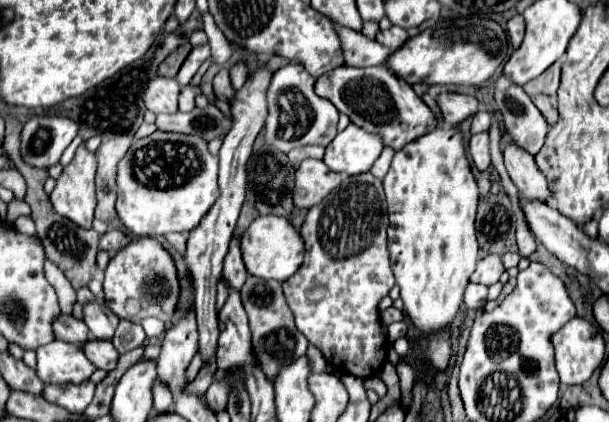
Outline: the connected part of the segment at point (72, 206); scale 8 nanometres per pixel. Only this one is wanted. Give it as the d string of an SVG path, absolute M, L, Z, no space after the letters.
M79 146L75 158L63 168L55 190L51 192L51 204L57 214L77 222L81 228L91 228L95 210L95 154Z

